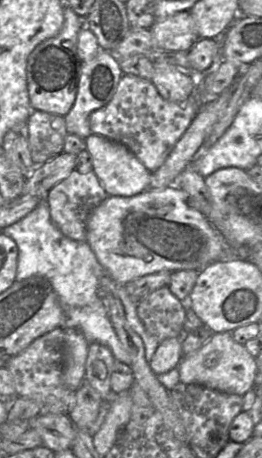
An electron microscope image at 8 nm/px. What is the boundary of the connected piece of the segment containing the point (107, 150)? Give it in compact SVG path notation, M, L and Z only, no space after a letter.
M93 133L85 143L92 156L92 170L108 196L130 197L149 188L151 172L125 145Z

